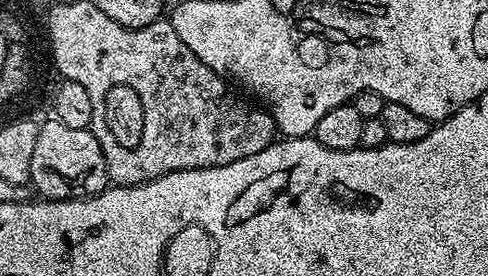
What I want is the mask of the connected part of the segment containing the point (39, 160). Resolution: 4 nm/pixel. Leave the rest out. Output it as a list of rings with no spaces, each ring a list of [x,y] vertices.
[[[42,120],[39,139],[35,139],[35,152],[31,155],[32,188],[42,198],[51,201],[70,201],[76,197],[94,197],[110,188],[111,182],[103,147],[95,139],[92,128],[67,127],[58,120]]]

